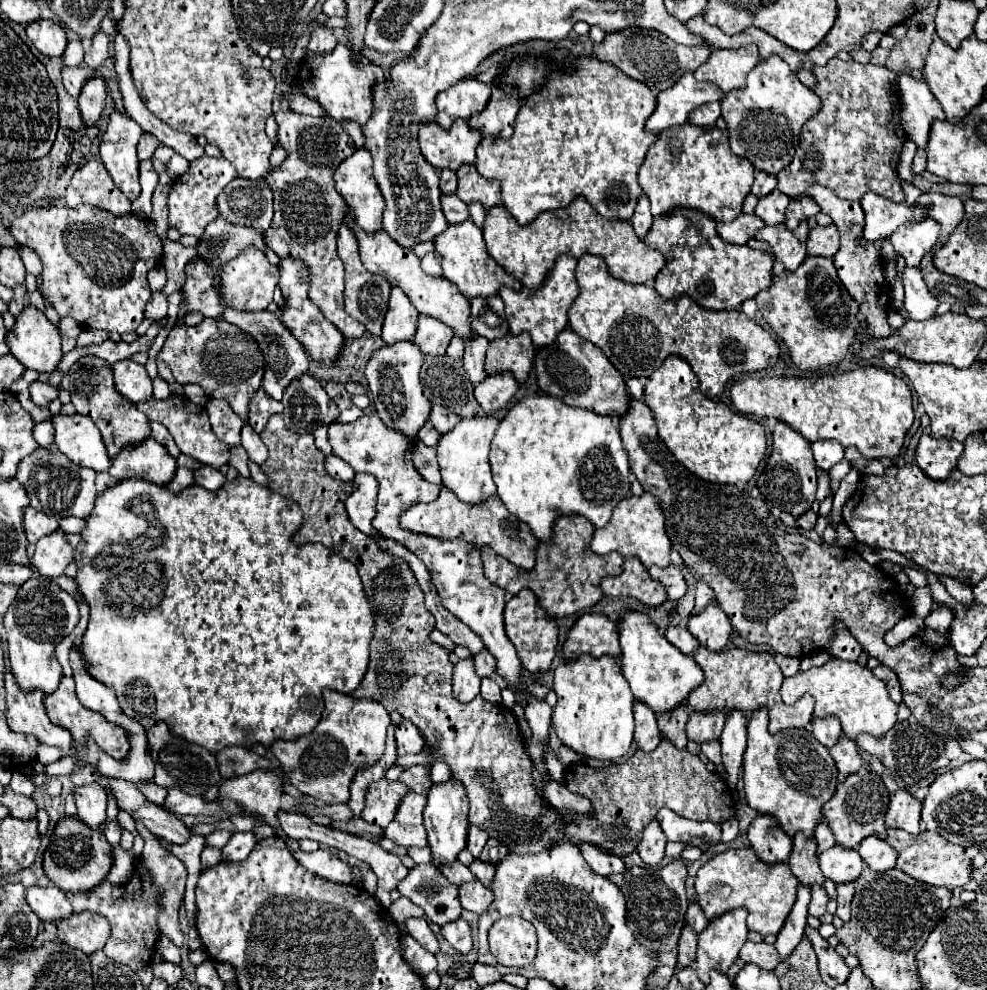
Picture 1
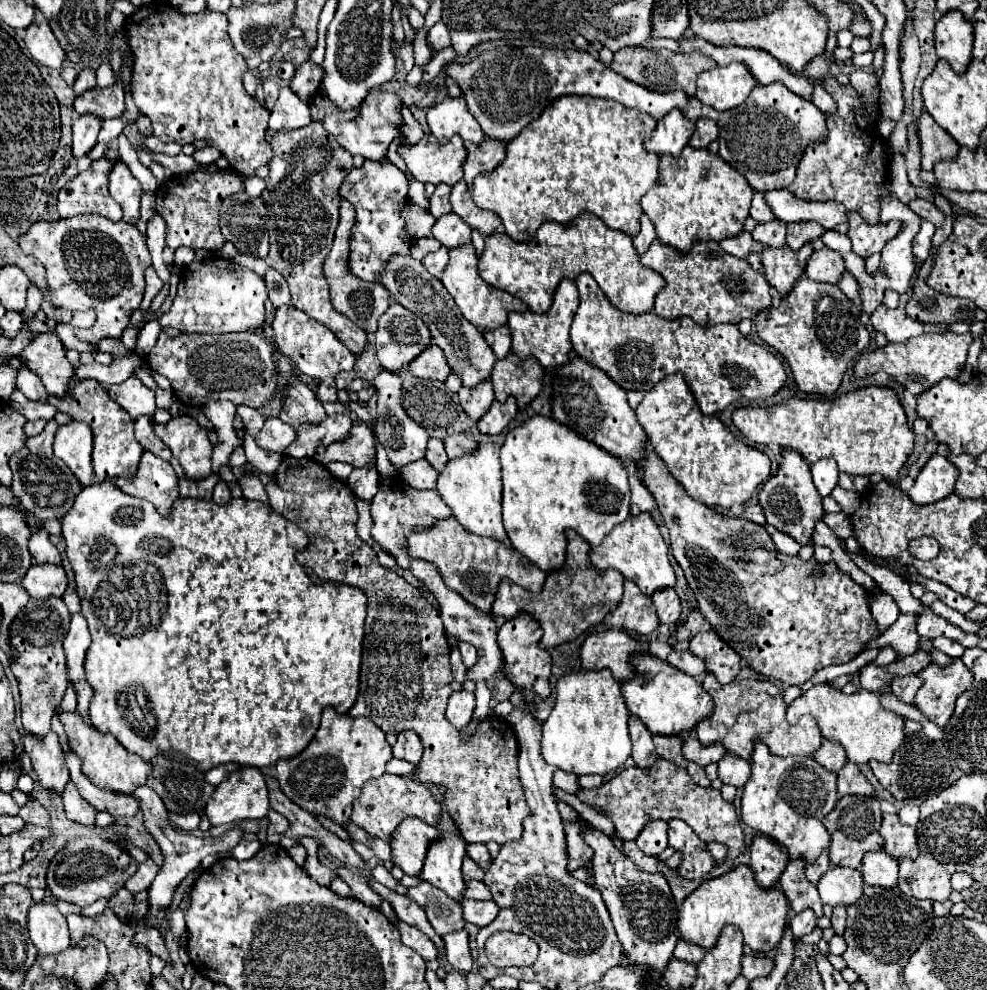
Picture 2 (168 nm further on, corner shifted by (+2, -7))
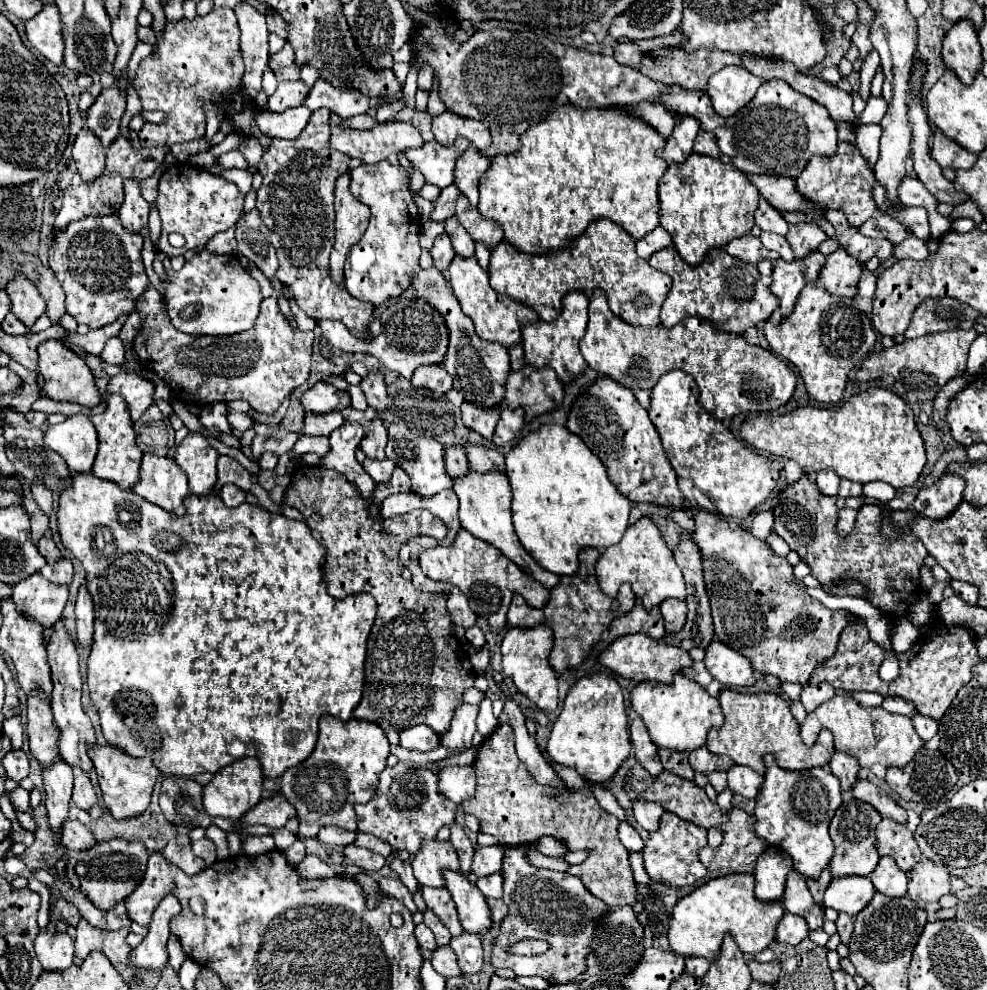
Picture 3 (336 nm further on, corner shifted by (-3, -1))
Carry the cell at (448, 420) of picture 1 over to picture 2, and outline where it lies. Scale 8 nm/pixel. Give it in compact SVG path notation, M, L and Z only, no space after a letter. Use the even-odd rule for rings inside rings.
M453 434L445 440L445 450L447 450L447 456L451 460L461 458L465 454L475 454L477 448L479 448L479 444L473 438L465 436L465 434Z

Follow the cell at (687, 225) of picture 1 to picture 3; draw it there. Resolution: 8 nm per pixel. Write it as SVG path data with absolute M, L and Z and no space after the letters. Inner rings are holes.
M674 246L654 252L648 262L672 278L672 288L660 312L664 326L674 326L686 316L700 316L704 320L720 324L734 334L742 334L746 328L758 326L770 318L770 314L778 308L778 298L768 286L762 284L758 268L732 258L724 248L712 248L696 266L684 262L680 254L676 254Z

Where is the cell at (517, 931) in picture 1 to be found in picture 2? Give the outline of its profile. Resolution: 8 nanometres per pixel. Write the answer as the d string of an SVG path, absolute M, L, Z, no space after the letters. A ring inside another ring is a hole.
M499 932L487 940L487 956L495 966L527 966L535 960L537 946L529 936Z

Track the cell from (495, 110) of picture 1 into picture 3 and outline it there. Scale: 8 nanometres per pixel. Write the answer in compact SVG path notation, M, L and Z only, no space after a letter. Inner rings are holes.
M472 144L466 148L466 152L456 162L456 180L454 182L456 182L458 190L464 196L468 196L472 206L478 204L478 180L488 170L490 164L492 164L492 158L480 154L480 150L474 148Z

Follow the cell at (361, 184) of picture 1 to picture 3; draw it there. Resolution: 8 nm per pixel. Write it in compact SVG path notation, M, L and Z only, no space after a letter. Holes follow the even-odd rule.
M390 162L362 164L350 172L350 178L350 190L354 198L366 204L372 216L362 240L348 252L344 264L346 290L358 300L364 300L366 296L364 302L378 306L390 298L398 298L410 286L410 276L420 270L420 216L408 190L410 172L404 166L394 166Z

